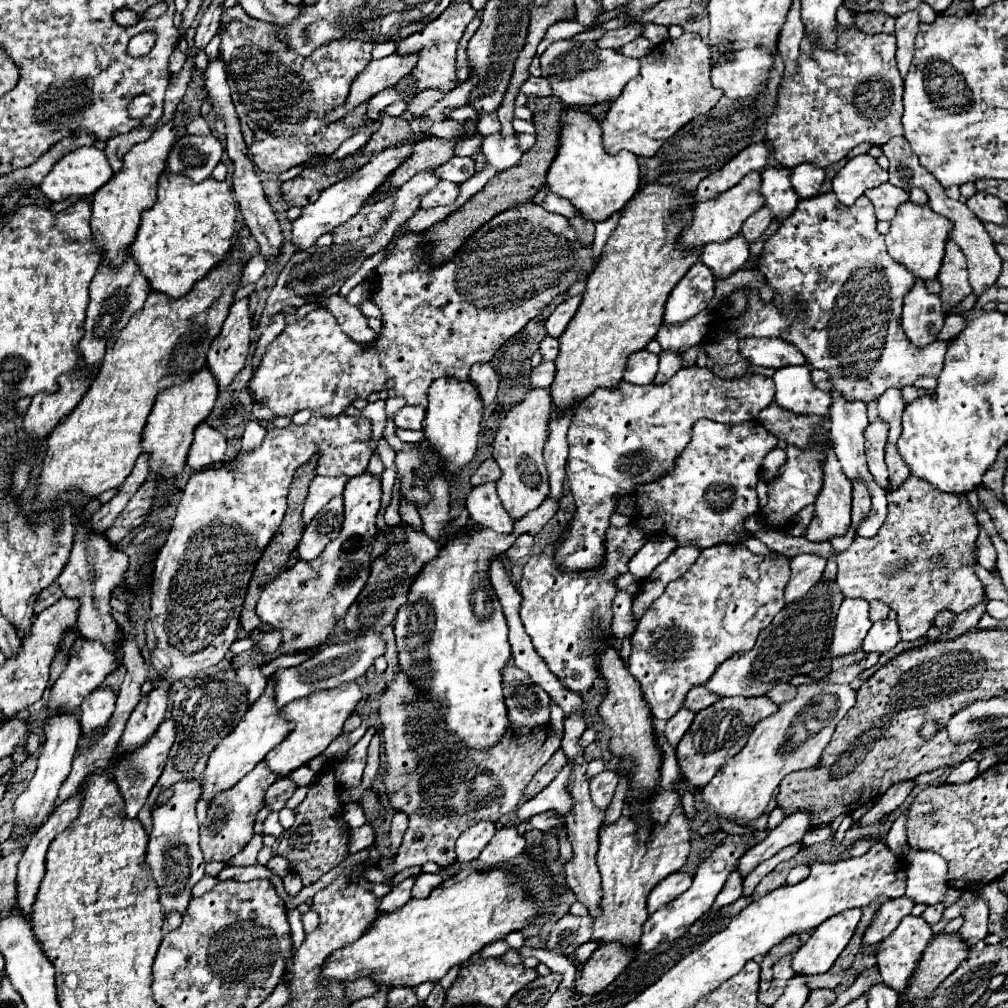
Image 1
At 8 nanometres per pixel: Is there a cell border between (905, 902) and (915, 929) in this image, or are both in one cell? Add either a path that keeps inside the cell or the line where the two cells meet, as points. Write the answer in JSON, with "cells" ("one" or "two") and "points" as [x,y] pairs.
{"cells":"two","points":[[874,948],[884,938],[886,938],[886,936],[889,936],[891,933],[895,933],[896,928],[900,925],[900,922],[903,919],[910,917]]}

